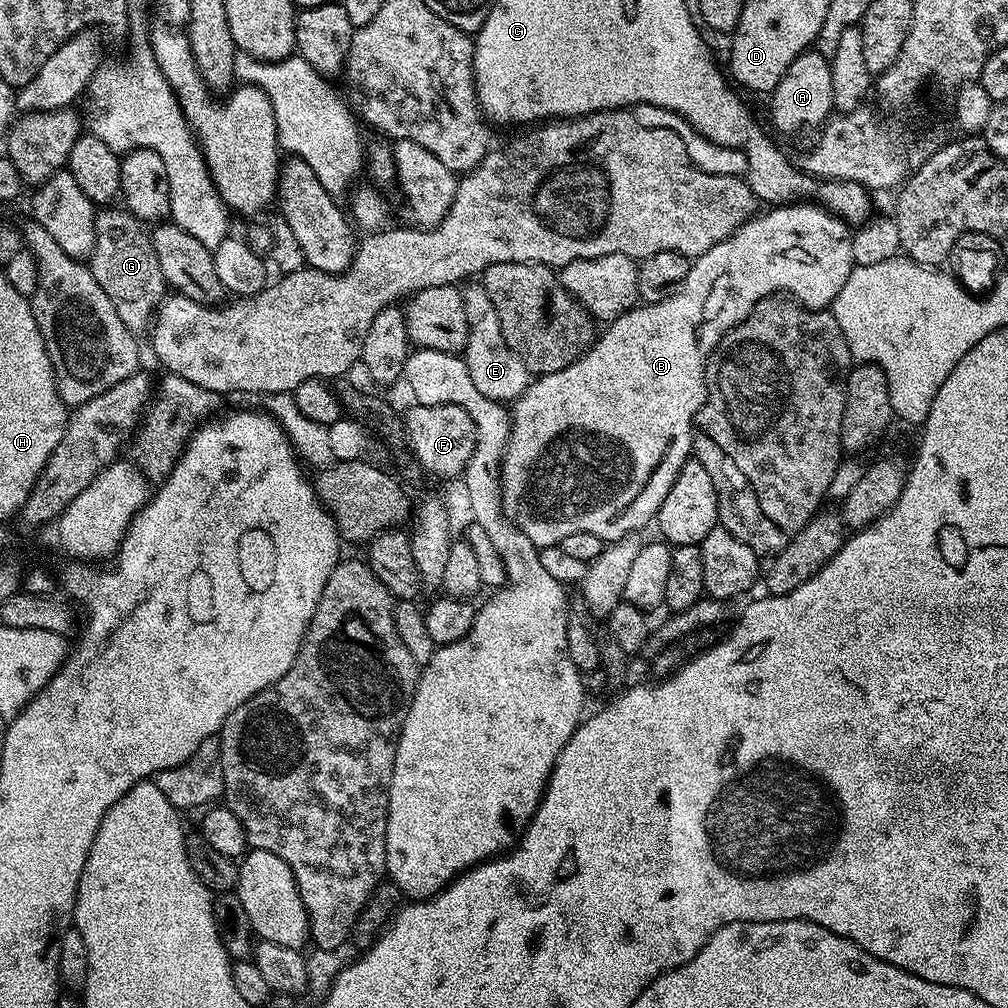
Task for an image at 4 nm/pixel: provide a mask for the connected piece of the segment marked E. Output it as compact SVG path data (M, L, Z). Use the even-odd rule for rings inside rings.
M472 283L476 284L463 289L466 318L468 319L468 338L462 357L472 381L480 393L502 402L514 402L528 387L530 373L502 338L498 310L494 310L494 302L490 302L490 294L486 294L483 283Z

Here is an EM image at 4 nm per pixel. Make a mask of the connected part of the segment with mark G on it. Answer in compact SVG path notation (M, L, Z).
M101 207L94 222L96 241L90 257L90 267L98 286L102 286L110 302L114 302L118 318L122 318L126 326L132 324L133 332L144 330L143 315L147 303L141 296L145 293L151 295L154 290L160 288L158 258L154 254L154 246L150 243L149 233L146 228L144 232L144 228L145 225L123 207Z

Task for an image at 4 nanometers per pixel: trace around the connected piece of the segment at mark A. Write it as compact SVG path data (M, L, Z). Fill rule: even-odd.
M818 50L802 53L786 70L778 86L772 89L772 124L780 132L800 132L803 128L819 129L833 115L832 95L832 65L829 57L823 56Z

